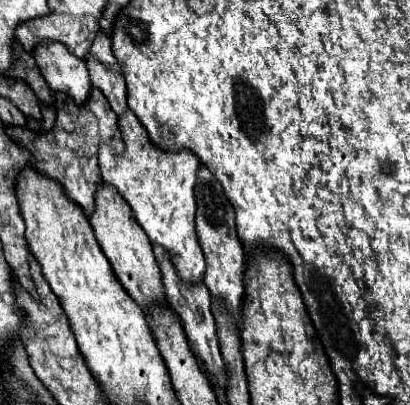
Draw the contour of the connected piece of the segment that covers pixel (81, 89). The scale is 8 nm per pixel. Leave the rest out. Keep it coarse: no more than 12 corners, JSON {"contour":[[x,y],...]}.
{"contour":[[42,45],[34,59],[52,91],[78,105],[92,83],[84,61],[64,45]]}

